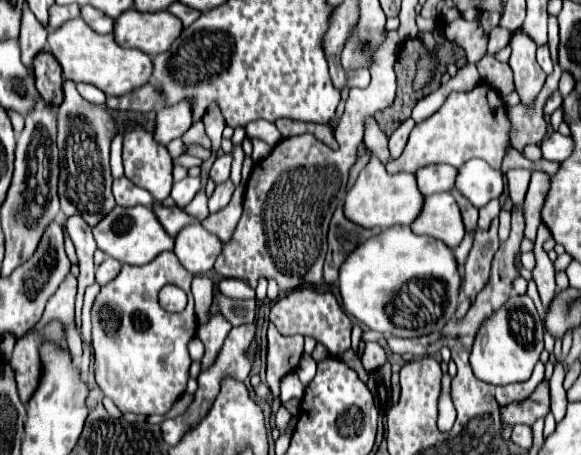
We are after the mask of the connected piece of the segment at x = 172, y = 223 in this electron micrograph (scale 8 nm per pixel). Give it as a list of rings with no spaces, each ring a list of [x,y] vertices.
[[[153,202],[153,212],[157,214],[157,218],[161,218],[161,224],[163,224],[165,230],[169,230],[169,234],[173,234],[173,236],[177,236],[185,226],[197,222],[195,216],[187,214],[187,212],[181,210],[179,206],[165,208],[165,206],[161,206],[159,202]]]

